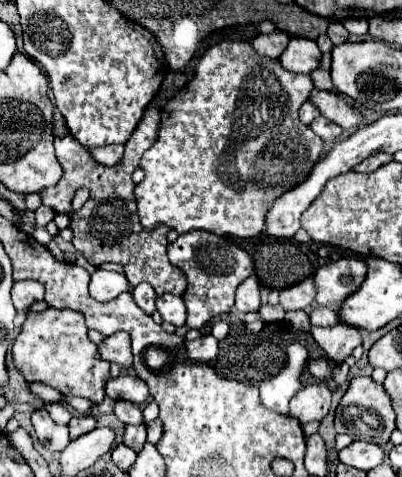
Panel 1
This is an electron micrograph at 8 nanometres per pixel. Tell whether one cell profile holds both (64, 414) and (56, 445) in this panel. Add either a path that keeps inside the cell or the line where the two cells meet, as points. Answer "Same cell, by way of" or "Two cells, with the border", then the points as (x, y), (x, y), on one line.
Two cells, with the border (45, 408), (46, 411), (48, 411), (48, 413), (50, 414), (50, 417), (56, 423), (68, 426)

